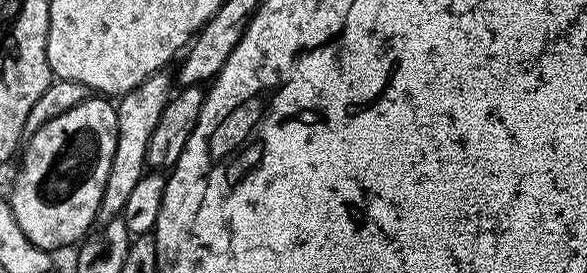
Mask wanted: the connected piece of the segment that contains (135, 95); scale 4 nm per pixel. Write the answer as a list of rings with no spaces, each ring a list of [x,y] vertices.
[[[166,72],[154,73],[138,85],[133,91],[122,94],[118,98],[115,114],[117,115],[117,147],[113,151],[113,163],[109,163],[109,179],[105,179],[105,191],[101,199],[98,220],[111,221],[120,216],[125,202],[133,192],[133,187],[148,172],[147,148],[149,137],[153,135],[153,127],[157,127],[157,119],[161,119],[161,111],[165,111],[167,100],[173,92],[173,81],[166,77]]]

